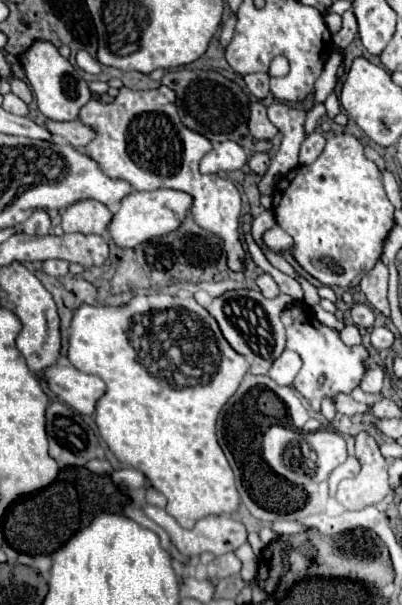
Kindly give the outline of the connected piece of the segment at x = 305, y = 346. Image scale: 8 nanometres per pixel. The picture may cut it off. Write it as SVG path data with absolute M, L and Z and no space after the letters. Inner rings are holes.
M285 308L281 314L281 320L287 330L287 348L295 350L303 360L303 368L299 370L293 386L299 394L303 394L307 398L307 402L311 404L313 410L319 410L323 398L333 398L337 392L351 394L359 386L359 382L365 374L365 360L369 358L369 352L365 346L343 344L339 338L339 332L335 328L319 324L317 320L311 318L309 310L305 310L305 312L307 312L305 320L309 320L309 322L295 320L293 308ZM319 376L325 376L323 386L317 386Z

